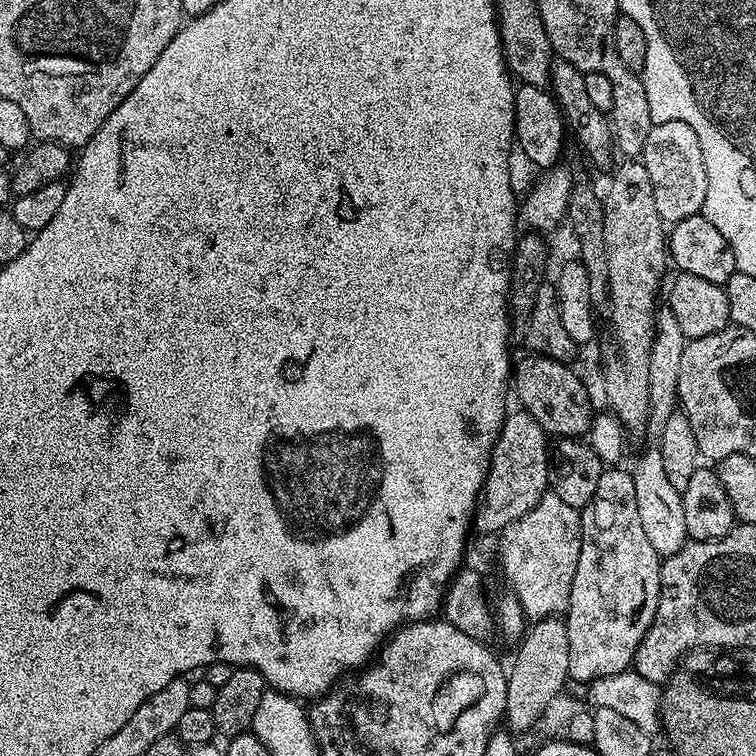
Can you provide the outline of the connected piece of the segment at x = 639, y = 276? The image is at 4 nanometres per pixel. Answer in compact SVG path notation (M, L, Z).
M628 158L623 162L617 163L611 169L612 177L608 180L608 193L603 193L602 201L605 216L605 240L606 240L606 261L609 267L609 296L607 307L612 308L612 336L616 339L616 345L612 348L612 353L604 360L604 396L608 399L611 415L618 417L623 422L625 429L629 433L643 429L648 418L648 407L650 406L650 350L654 342L654 334L656 333L656 314L658 311L658 303L656 304L656 295L660 292L660 279L664 276L664 260L669 259L668 249L666 247L666 225L662 217L658 214L658 206L654 206L654 186L650 182L650 174L646 170L646 166L639 159Z

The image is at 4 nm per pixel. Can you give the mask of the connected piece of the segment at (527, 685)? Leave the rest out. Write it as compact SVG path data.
M560 616L537 620L525 631L519 644L520 649L512 660L512 668L510 664L506 672L508 681L503 718L503 723L516 734L530 731L543 718L544 711L555 702L564 683L569 683L570 638L567 623Z

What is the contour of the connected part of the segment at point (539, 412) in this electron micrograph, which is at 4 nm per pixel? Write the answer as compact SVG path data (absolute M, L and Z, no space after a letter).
M524 354L514 364L514 396L520 399L519 407L542 426L552 438L580 438L592 427L594 411L584 380L572 366L554 358Z

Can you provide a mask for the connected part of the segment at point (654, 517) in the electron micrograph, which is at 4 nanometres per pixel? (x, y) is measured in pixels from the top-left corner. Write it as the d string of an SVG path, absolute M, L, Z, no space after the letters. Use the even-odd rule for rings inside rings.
M646 428L646 436L652 439L650 445L631 467L634 478L634 494L637 495L638 514L644 527L646 538L650 541L656 553L662 558L677 553L681 546L687 543L686 514L683 513L683 493L674 489L667 480L666 470L663 469L662 452L659 441L662 429Z

